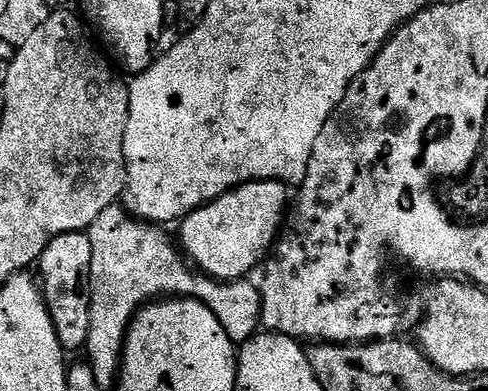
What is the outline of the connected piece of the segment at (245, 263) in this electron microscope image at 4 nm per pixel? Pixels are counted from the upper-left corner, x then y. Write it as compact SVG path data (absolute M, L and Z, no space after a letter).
M274 181L244 183L241 187L235 187L183 219L179 224L179 250L193 264L196 262L195 266L211 279L240 281L251 276L248 274L256 266L259 268L273 250L278 232L286 222L286 212L290 207L288 191L285 184Z

